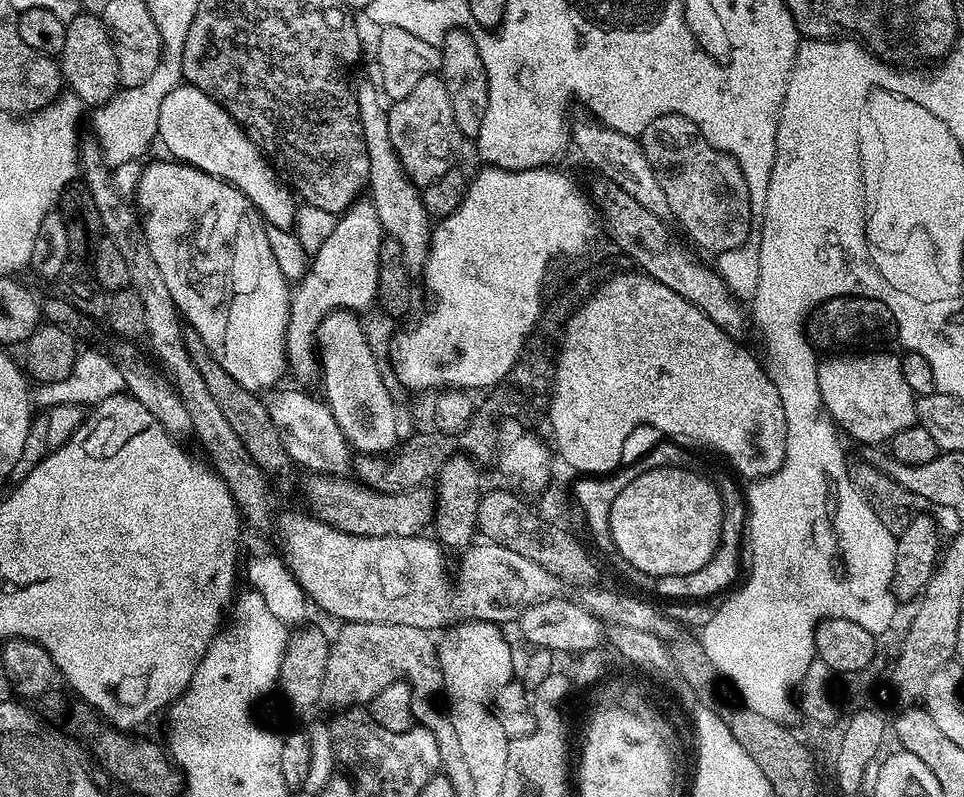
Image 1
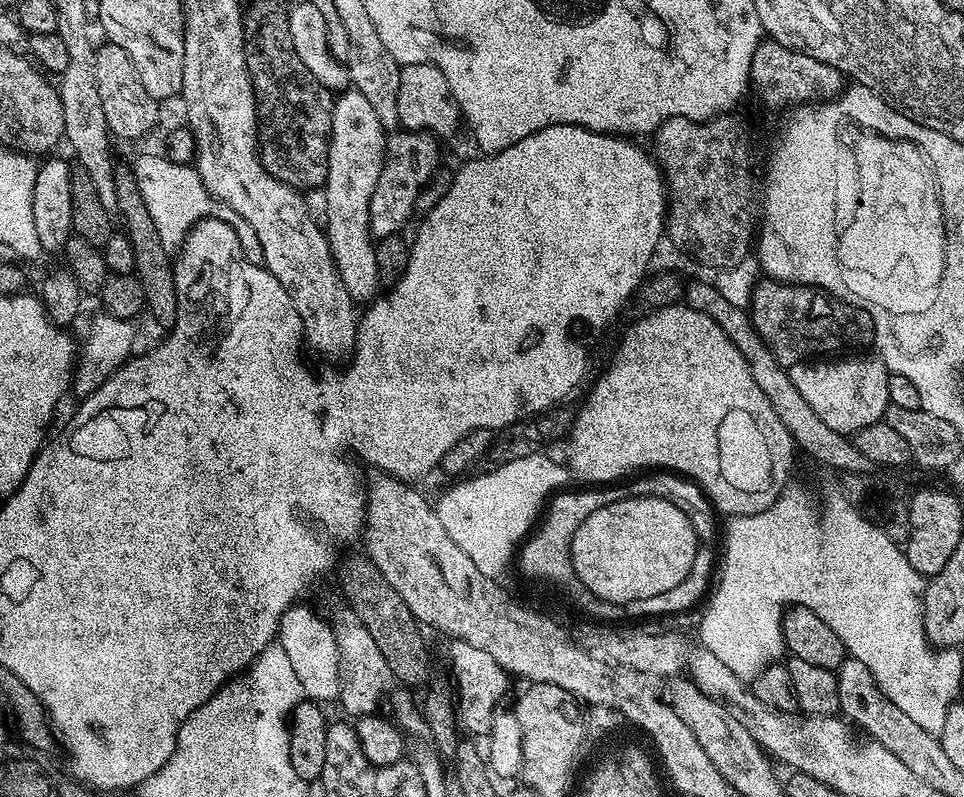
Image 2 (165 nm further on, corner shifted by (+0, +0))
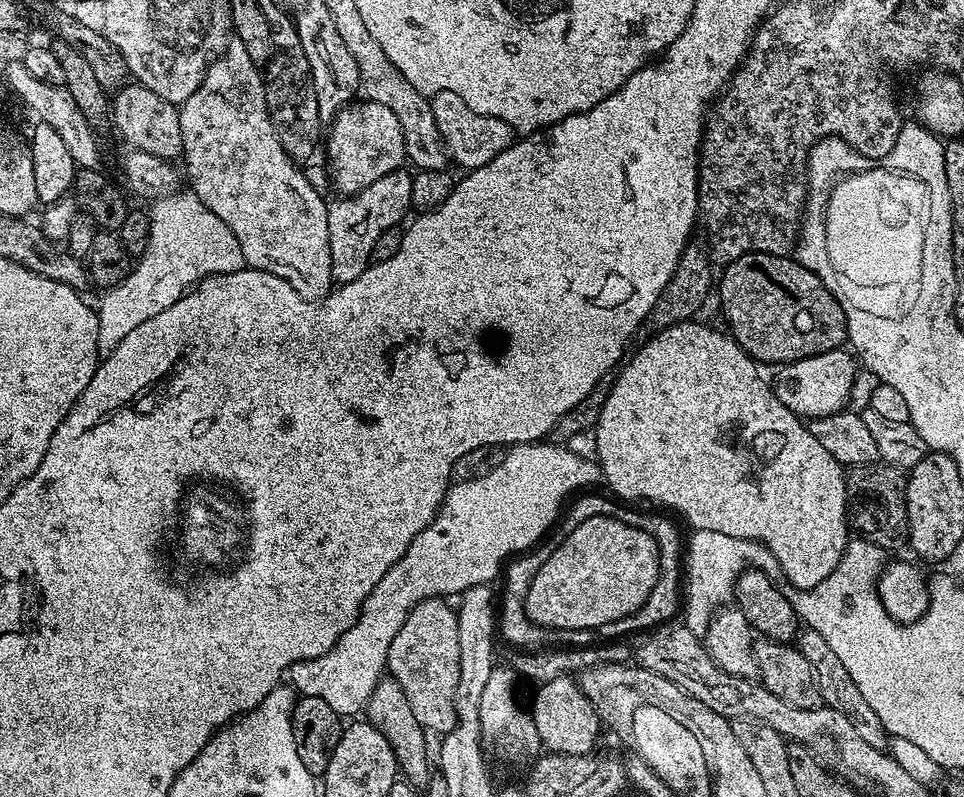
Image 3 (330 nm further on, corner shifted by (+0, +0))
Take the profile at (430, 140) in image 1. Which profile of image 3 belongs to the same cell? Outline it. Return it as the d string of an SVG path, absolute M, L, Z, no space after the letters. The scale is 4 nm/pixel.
M397 170L370 182L353 196L341 195L340 200L328 204L328 229L330 230L330 258L332 259L332 279L337 285L354 282L358 274L368 269L372 260L374 242L386 234L386 230L397 227L412 208L410 186L413 173Z

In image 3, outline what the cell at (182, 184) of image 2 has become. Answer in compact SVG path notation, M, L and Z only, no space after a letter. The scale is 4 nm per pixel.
M177 190L170 192L166 196L153 199L152 213L148 216L148 241L144 244L144 253L140 256L140 264L133 267L128 273L128 277L118 286L107 289L100 300L100 304L95 305L96 317L98 318L98 350L101 354L112 352L126 338L126 334L131 334L137 326L142 326L142 322L147 322L149 318L154 318L154 314L162 314L174 306L196 287L200 281L207 276L221 276L237 272L246 267L242 246L238 246L238 238L234 238L234 230L218 218L218 214L211 212L205 204L196 197L191 190Z

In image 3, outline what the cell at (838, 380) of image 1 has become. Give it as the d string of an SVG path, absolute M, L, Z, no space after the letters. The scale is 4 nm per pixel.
M835 348L829 352L819 352L816 356L807 356L801 360L791 360L788 364L775 369L774 391L778 402L801 418L825 416L839 412L845 407L848 395L852 392L852 383L856 380L858 360L851 351Z

